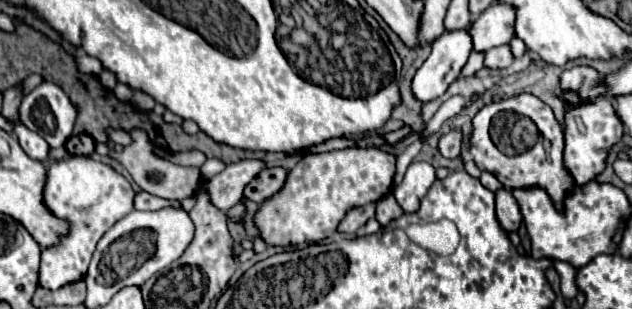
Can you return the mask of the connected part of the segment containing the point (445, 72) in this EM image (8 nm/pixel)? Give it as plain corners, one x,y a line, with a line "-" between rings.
466,31
458,33
442,33
434,43
428,59
422,63
422,67
412,77
412,95
428,103
448,89
448,85
460,75
460,69
464,67
472,41

